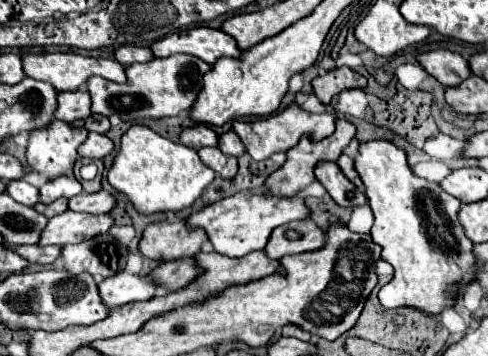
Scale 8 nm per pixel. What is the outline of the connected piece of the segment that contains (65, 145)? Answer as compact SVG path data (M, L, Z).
M51 120L47 128L31 132L27 146L27 162L35 172L47 174L51 180L63 176L77 160L77 148L85 142L87 130L71 128L67 122Z

